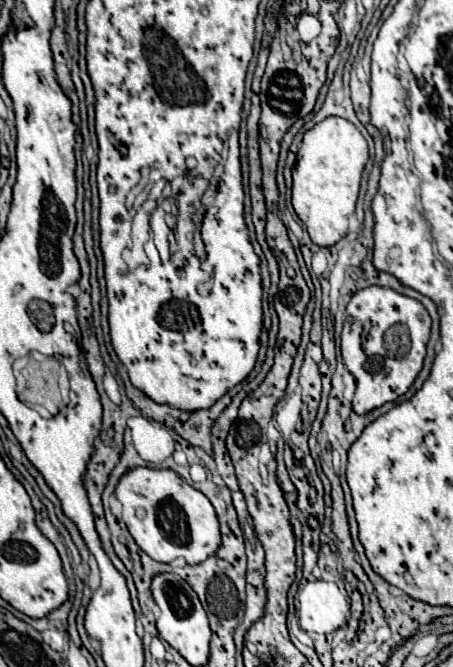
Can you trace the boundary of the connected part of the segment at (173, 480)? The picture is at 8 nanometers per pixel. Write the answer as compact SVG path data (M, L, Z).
M147 466L129 468L115 486L115 498L123 506L123 522L127 524L127 530L131 532L133 540L143 552L147 552L157 562L171 562L173 558L183 556L187 564L199 564L205 558L213 556L221 544L219 522L217 522L217 514L211 502L207 500L205 494L201 494L199 490L183 482L173 470L161 470L161 468L155 470Z

